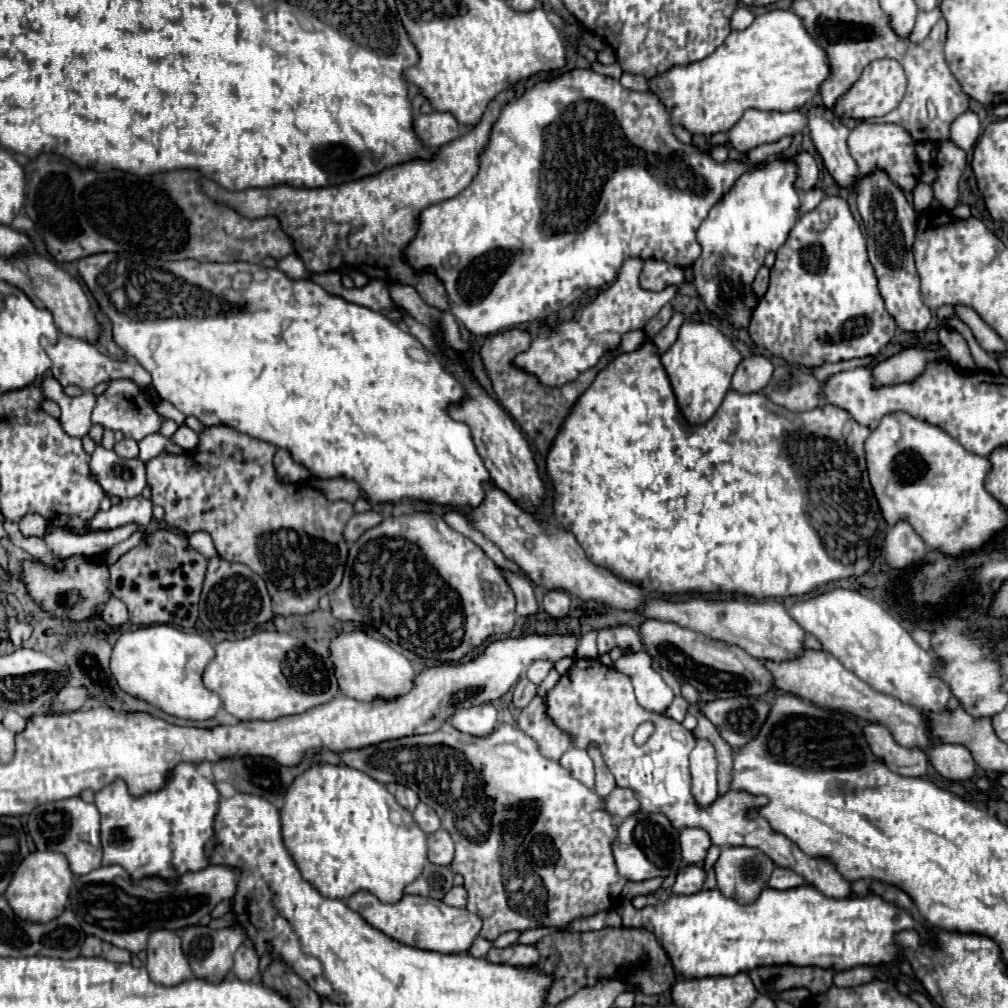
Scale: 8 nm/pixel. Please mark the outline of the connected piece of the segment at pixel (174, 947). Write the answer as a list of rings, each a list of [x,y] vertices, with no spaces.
[[[152,931],[148,939],[148,975],[158,985],[180,985],[192,979],[188,961],[180,949],[180,937],[174,931]]]

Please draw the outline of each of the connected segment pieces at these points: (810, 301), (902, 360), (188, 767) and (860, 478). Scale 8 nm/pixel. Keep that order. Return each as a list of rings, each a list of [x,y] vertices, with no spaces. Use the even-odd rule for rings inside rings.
[[[826,195],[814,211],[804,213],[798,219],[788,241],[776,251],[776,263],[770,269],[768,291],[752,313],[748,333],[758,347],[782,357],[788,363],[820,367],[822,363],[838,363],[876,355],[884,345],[890,343],[894,331],[896,323],[886,311],[878,293],[860,225],[852,217],[848,203],[842,197]]]
[[[918,347],[904,349],[898,355],[892,355],[872,367],[872,385],[886,387],[916,381],[924,373],[926,363],[940,359],[944,359],[944,355],[932,349],[918,349]]]
[[[178,763],[172,771],[168,771],[166,785],[156,793],[144,793],[144,795],[134,797],[134,795],[130,795],[128,787],[122,779],[112,781],[110,785],[106,785],[94,793],[94,805],[98,807],[100,817],[102,817],[102,831],[100,831],[102,849],[104,849],[102,865],[122,865],[132,875],[132,879],[140,879],[146,875],[148,877],[158,875],[168,881],[176,881],[176,877],[180,877],[182,873],[204,869],[208,865],[204,845],[208,843],[208,839],[214,833],[212,821],[216,815],[218,799],[220,799],[220,795],[216,791],[214,783],[208,781],[206,777],[202,777],[194,769],[192,763]]]
[[[644,341],[634,353],[618,353],[616,357],[612,357],[612,361],[608,361],[608,365],[598,371],[594,383],[576,399],[574,403],[574,409],[568,413],[566,421],[562,423],[550,451],[548,451],[548,457],[546,457],[546,473],[548,477],[552,479],[552,485],[554,485],[554,515],[556,515],[556,521],[560,523],[562,529],[570,531],[576,535],[576,539],[580,541],[582,549],[586,551],[586,557],[590,561],[596,561],[598,565],[604,565],[606,569],[612,569],[612,573],[616,573],[618,577],[628,577],[628,581],[644,581],[644,585],[648,585],[648,589],[652,591],[658,591],[658,593],[742,593],[742,595],[750,595],[750,597],[756,597],[756,599],[764,599],[764,597],[788,597],[788,595],[806,595],[810,591],[814,591],[816,587],[828,583],[828,581],[836,581],[836,579],[844,579],[844,577],[850,577],[850,575],[862,575],[864,571],[868,571],[872,567],[872,561],[876,555],[882,553],[882,547],[884,547],[884,537],[886,537],[886,521],[880,513],[880,507],[876,503],[876,497],[874,497],[874,491],[870,487],[870,481],[868,481],[868,473],[866,473],[866,461],[864,461],[864,439],[870,435],[870,429],[868,427],[862,427],[858,425],[852,415],[842,409],[842,407],[836,407],[836,405],[820,405],[816,409],[810,409],[810,411],[802,411],[802,413],[792,413],[792,411],[786,411],[778,405],[774,405],[764,393],[748,393],[748,395],[742,395],[742,393],[736,393],[736,391],[728,391],[726,393],[726,401],[722,401],[720,409],[714,413],[712,419],[708,419],[704,425],[690,425],[684,415],[680,413],[678,409],[678,403],[676,403],[676,397],[674,397],[674,391],[672,387],[668,387],[668,375],[664,371],[664,365],[660,361],[660,351],[658,347],[652,343],[652,341]],[[832,507],[832,549],[830,549],[830,533],[828,533],[828,509]]]

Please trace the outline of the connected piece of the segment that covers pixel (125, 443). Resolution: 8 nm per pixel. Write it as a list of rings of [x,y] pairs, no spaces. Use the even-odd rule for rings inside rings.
[[[122,439],[120,443],[114,445],[114,451],[124,459],[134,459],[138,457],[138,443],[132,439]]]

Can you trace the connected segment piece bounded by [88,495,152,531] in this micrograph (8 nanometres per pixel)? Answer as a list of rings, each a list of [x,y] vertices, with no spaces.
[[[142,495],[132,499],[122,499],[120,503],[112,505],[108,511],[96,513],[96,517],[88,525],[92,525],[92,531],[108,531],[122,527],[126,523],[150,521],[150,509],[152,509],[152,501],[144,499]]]

